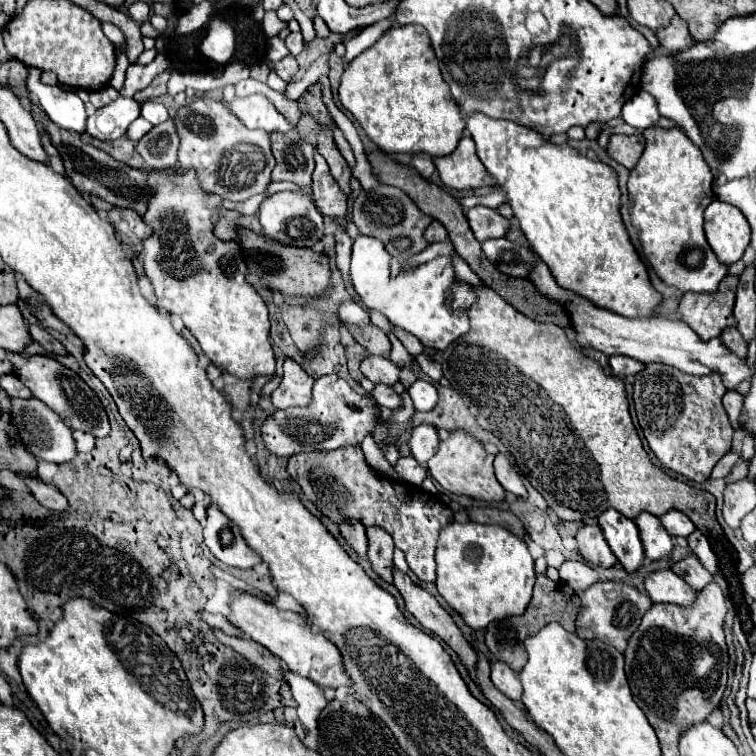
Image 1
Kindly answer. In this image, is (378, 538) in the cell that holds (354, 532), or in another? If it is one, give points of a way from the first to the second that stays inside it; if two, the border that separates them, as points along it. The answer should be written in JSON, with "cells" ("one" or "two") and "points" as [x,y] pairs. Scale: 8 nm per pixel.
{"cells":"two","points":[[365,559],[365,556],[368,551],[368,539],[366,536],[366,528]]}

